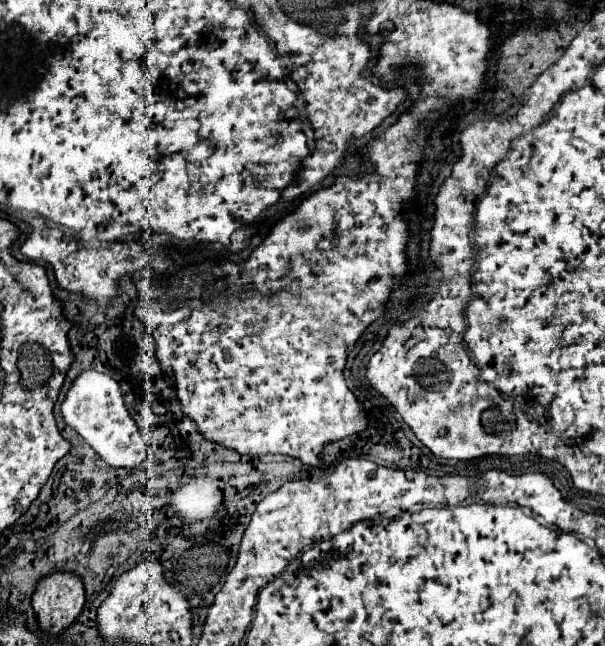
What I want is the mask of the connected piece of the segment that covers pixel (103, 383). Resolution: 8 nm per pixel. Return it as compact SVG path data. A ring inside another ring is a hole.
M93 369L83 371L67 391L65 401L61 403L61 415L65 425L75 429L111 467L135 469L149 457L149 449L141 439L137 425L127 413L119 383L107 373L99 373Z

